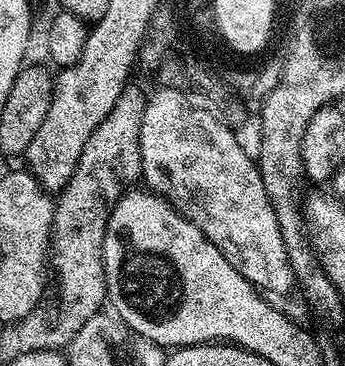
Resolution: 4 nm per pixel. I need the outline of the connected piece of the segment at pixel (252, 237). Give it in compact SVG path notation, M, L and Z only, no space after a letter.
M159 88L147 99L141 120L142 181L161 198L166 198L174 209L188 218L210 242L260 291L287 290L296 285L291 266L287 262L285 244L277 228L277 216L271 207L265 184L256 159L243 151L235 139L236 131L222 117L214 118L207 110L198 110L187 99L182 89Z

